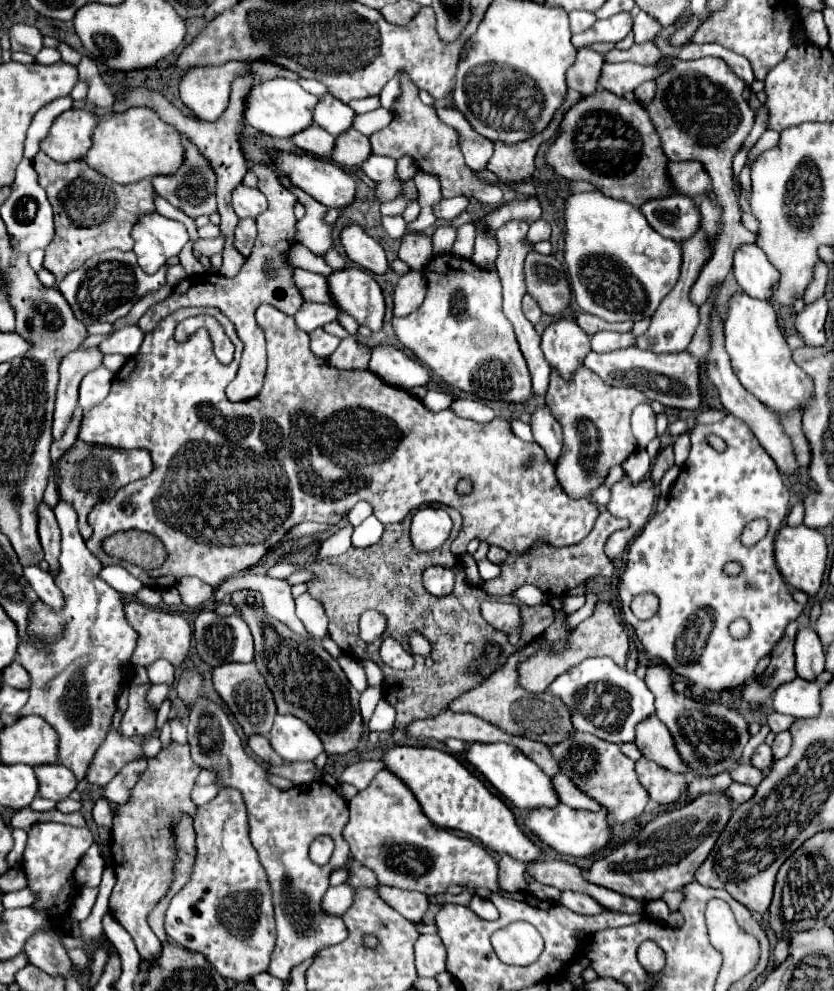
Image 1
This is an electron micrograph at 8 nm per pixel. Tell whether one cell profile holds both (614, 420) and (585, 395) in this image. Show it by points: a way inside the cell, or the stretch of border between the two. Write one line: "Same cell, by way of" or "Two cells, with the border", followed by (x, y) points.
Same cell, by way of (593, 397)

